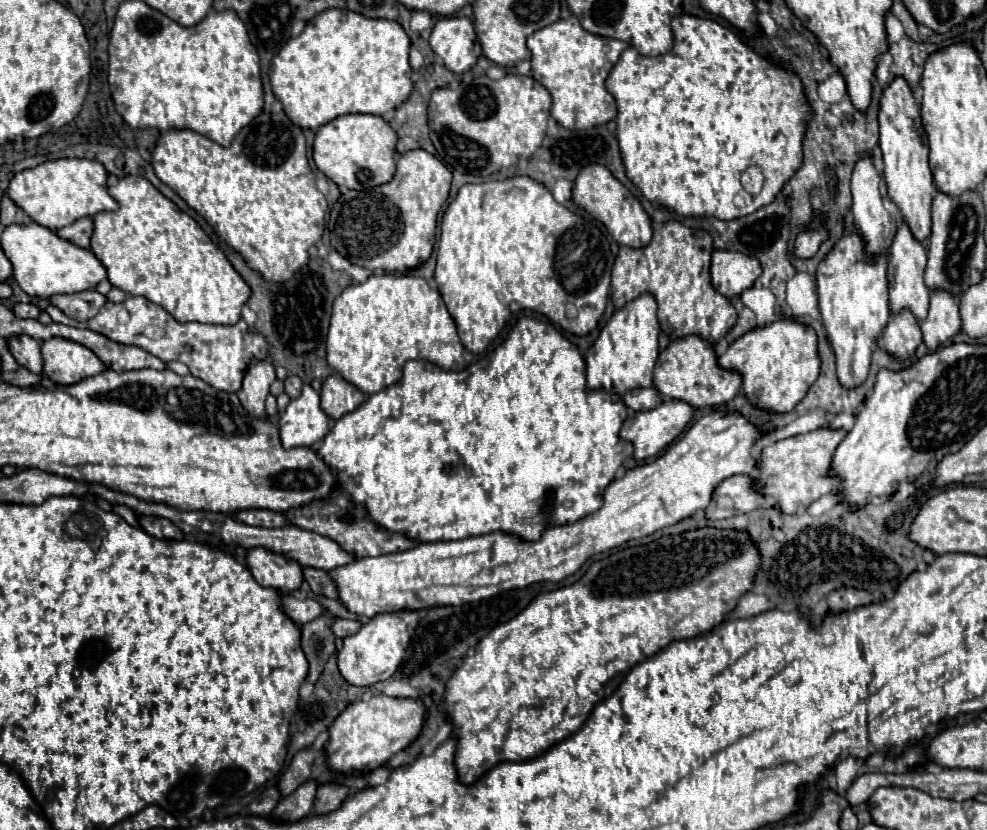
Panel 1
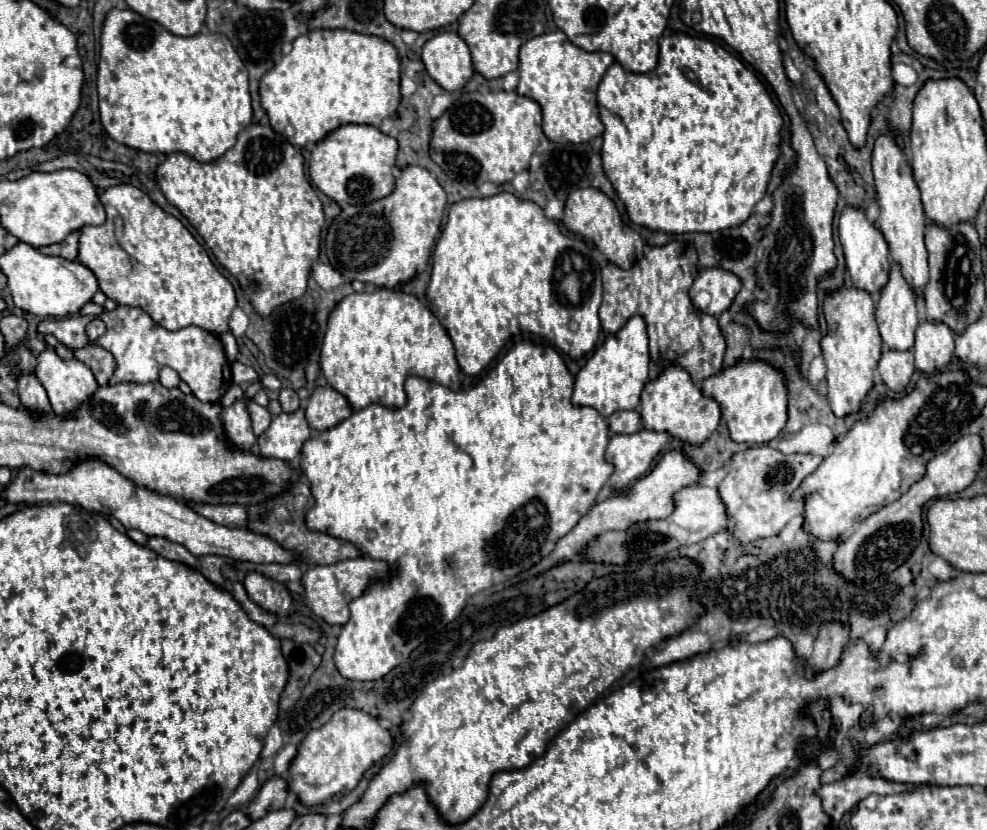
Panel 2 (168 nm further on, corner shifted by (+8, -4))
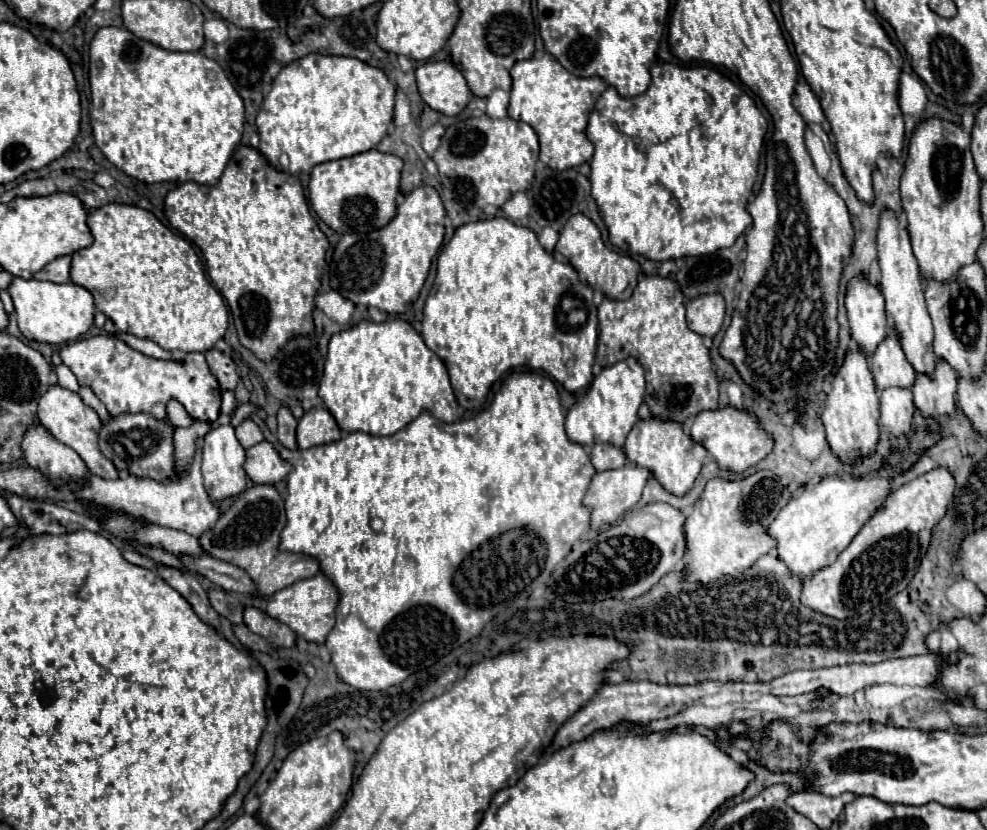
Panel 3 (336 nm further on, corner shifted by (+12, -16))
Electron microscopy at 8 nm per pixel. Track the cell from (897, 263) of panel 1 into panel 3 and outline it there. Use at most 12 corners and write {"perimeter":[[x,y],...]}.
{"perimeter":[[895,332],[879,344],[869,368],[879,390],[911,390],[915,370]]}

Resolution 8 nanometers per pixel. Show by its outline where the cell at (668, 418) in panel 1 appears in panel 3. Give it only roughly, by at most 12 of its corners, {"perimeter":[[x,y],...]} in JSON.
{"perimeter":[[627,462],[597,472],[583,504],[591,528],[613,524],[641,498],[649,472]]}

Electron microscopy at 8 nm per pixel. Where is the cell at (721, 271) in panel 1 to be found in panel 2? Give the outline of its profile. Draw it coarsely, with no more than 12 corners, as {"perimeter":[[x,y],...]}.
{"perimeter":[[705,268],[691,298],[709,292],[705,312],[719,316],[731,306],[741,280],[725,268]]}

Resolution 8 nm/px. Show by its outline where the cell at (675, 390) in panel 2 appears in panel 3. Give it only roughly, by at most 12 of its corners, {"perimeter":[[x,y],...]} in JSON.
{"perimeter":[[639,420],[623,452],[685,496],[707,450],[677,422]]}

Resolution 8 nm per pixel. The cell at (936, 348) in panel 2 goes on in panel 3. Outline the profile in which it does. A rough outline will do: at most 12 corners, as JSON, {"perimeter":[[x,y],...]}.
{"perimeter":[[947,362],[917,374],[913,398],[921,416],[955,416],[957,376]]}

